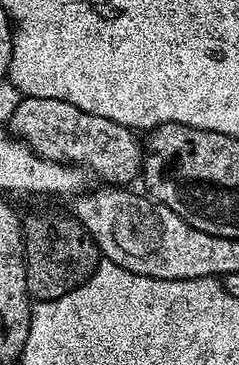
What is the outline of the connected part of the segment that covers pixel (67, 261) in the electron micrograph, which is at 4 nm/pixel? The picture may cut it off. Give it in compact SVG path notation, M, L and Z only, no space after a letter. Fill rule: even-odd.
M71 214L24 215L24 272L26 289L33 300L57 299L82 285L102 261L90 233Z

